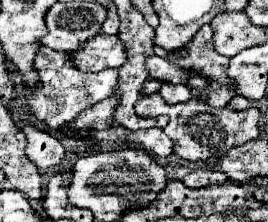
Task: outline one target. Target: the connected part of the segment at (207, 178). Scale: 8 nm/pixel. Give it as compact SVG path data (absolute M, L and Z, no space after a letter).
M194 170L190 172L182 182L186 182L186 186L190 188L202 188L206 184L214 184L214 182L226 182L226 174L222 172L214 172L214 170Z

